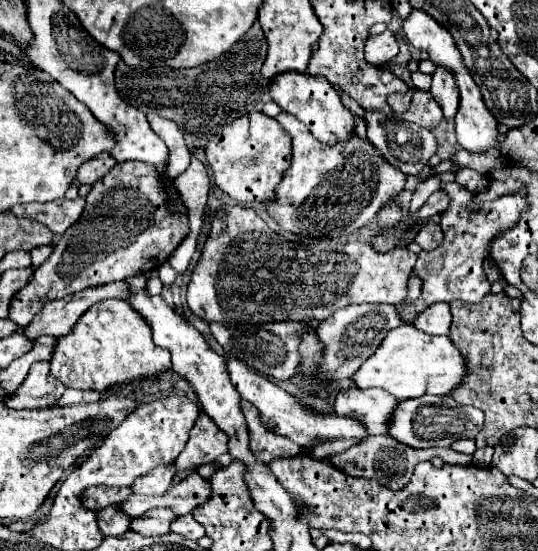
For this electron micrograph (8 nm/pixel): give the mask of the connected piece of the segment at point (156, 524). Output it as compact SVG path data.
M150 509L142 517L136 517L130 521L130 531L136 531L140 535L166 535L170 531L170 521L176 515L170 509Z

